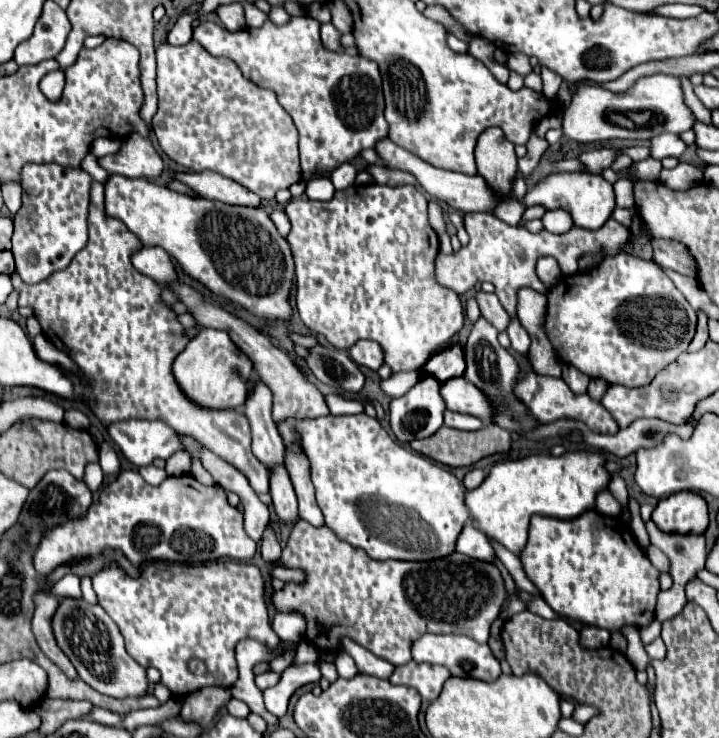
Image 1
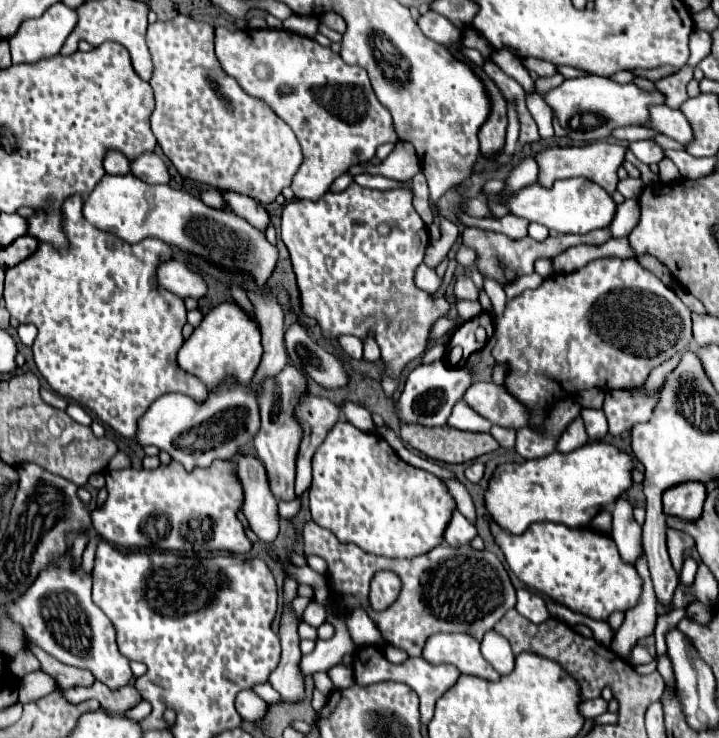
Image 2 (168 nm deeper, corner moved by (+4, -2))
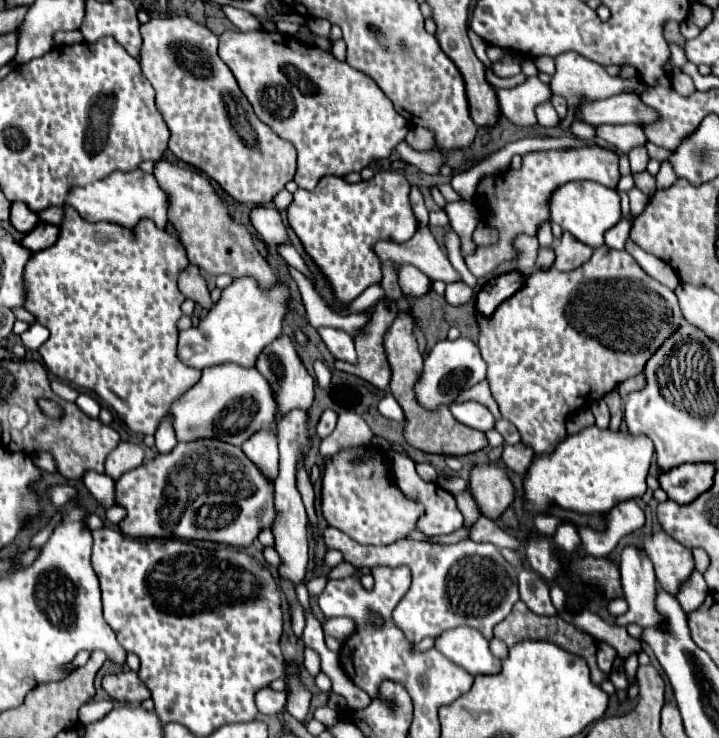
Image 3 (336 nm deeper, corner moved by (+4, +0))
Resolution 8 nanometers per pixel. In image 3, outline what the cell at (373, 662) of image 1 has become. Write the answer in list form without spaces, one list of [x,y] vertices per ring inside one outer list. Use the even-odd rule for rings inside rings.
[[[347,617],[326,618],[322,624],[323,631],[326,635],[331,635],[339,641],[345,641],[355,629],[352,619]]]

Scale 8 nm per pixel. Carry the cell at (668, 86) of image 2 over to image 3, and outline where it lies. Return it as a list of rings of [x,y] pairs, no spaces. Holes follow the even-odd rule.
[[[668,21],[668,23],[664,25],[664,39],[666,39],[668,43],[678,43],[678,45],[684,47],[684,39],[682,39],[682,35],[680,35],[680,31],[678,31],[678,23],[676,23],[676,21]]]

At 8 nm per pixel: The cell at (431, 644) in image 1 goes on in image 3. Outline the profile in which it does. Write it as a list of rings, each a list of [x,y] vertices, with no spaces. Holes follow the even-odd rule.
[[[456,627],[442,633],[436,639],[436,649],[472,675],[494,675],[502,667],[500,659],[492,655],[484,635],[472,627]]]

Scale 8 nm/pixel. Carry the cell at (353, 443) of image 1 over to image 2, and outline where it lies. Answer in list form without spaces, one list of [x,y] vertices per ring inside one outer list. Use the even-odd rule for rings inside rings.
[[[340,419],[330,429],[330,435],[326,435],[322,445],[316,449],[312,457],[312,475],[314,479],[308,491],[312,521],[332,531],[340,543],[354,543],[362,551],[372,555],[408,559],[428,553],[444,541],[450,513],[454,513],[456,509],[456,499],[438,477],[424,469],[408,465],[392,451],[384,437],[360,431],[346,419]]]

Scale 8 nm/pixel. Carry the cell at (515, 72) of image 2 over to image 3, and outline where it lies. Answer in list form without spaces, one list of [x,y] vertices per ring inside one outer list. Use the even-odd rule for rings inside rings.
[[[528,77],[524,83],[512,89],[496,89],[500,115],[518,127],[532,127],[537,124],[534,109],[552,97],[552,91],[538,77]]]

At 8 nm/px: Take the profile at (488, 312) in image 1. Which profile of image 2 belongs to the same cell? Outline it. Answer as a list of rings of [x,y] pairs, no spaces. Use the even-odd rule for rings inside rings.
[[[460,275],[458,281],[456,281],[456,287],[454,287],[454,293],[458,299],[464,299],[464,301],[478,301],[478,287],[472,283],[472,279],[468,275]]]

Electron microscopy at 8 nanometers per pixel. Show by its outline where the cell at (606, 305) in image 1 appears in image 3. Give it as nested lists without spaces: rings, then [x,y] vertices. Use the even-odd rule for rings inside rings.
[[[606,245],[596,247],[592,259],[590,259],[588,263],[580,265],[580,267],[574,269],[574,271],[562,273],[562,271],[558,271],[558,269],[554,269],[554,267],[552,267],[552,269],[546,269],[546,271],[536,269],[536,271],[526,279],[526,285],[524,285],[520,291],[516,291],[510,299],[504,299],[490,317],[480,315],[478,311],[474,311],[472,317],[474,317],[476,325],[478,325],[478,347],[480,347],[482,359],[488,363],[488,377],[486,377],[486,379],[488,379],[492,397],[496,399],[502,417],[508,419],[510,423],[514,423],[516,429],[518,429],[520,435],[522,435],[522,443],[518,443],[518,445],[506,445],[506,447],[504,447],[504,453],[502,453],[502,461],[504,461],[514,473],[518,473],[520,477],[526,475],[526,471],[528,471],[534,455],[548,455],[548,453],[554,449],[554,445],[558,445],[562,439],[566,439],[566,435],[568,435],[568,433],[566,433],[566,417],[568,417],[570,413],[588,407],[592,401],[602,399],[606,393],[610,393],[610,391],[612,391],[616,385],[620,385],[622,381],[626,381],[626,379],[642,373],[646,361],[648,361],[648,359],[654,355],[654,351],[664,343],[664,339],[670,337],[670,335],[678,329],[678,325],[682,323],[682,311],[680,311],[680,307],[678,307],[678,299],[676,299],[674,291],[670,291],[668,287],[664,287],[664,285],[660,285],[658,281],[654,281],[652,277],[648,277],[648,275],[642,271],[642,267],[632,259],[632,255],[630,255],[628,251],[616,251],[616,249],[610,249],[610,247],[606,247]]]

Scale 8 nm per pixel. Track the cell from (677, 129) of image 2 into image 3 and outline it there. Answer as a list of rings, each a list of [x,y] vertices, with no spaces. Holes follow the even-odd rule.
[[[614,95],[610,99],[600,99],[600,101],[590,101],[586,107],[582,107],[582,119],[584,123],[590,125],[618,125],[618,123],[634,123],[634,125],[644,125],[644,123],[654,123],[658,119],[658,113],[650,107],[646,107],[638,95]]]

